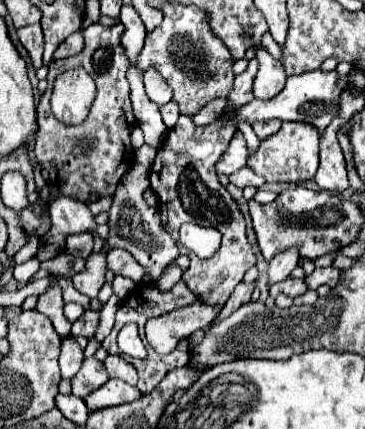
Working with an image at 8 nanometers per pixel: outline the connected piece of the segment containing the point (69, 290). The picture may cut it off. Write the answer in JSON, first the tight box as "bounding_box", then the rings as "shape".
{"bounding_box":[60,277,90,311],"shape":[[[62,277],[60,281],[62,281],[60,287],[64,289],[64,291],[62,291],[62,293],[64,293],[64,301],[66,301],[66,303],[78,303],[78,305],[82,305],[82,307],[88,311],[88,309],[90,309],[90,299],[88,299],[86,295],[82,295],[80,291],[76,291],[76,287],[72,285],[72,279]]]}

